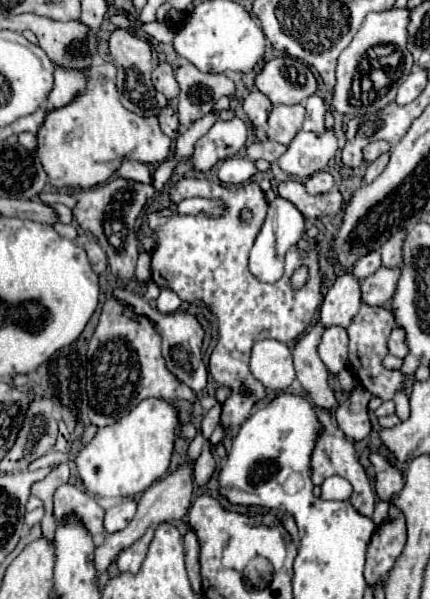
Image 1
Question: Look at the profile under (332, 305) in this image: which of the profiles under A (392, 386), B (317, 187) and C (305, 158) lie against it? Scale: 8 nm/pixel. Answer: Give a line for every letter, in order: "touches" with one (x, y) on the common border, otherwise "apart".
A: touches (355, 315)
B: apart
C: apart

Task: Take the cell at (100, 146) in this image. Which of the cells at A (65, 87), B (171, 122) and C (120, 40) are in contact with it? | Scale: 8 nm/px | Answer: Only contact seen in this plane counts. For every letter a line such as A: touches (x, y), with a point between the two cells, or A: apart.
A: touches (74, 98)
B: touches (162, 130)
C: touches (119, 94)

